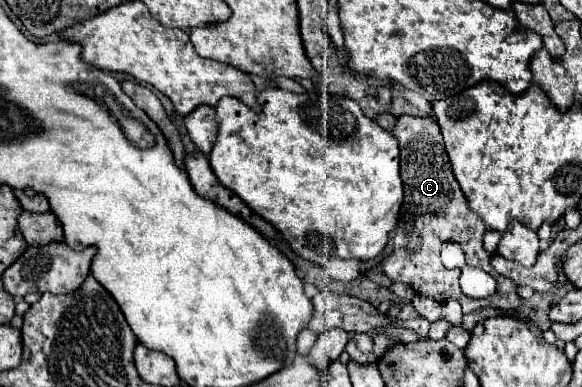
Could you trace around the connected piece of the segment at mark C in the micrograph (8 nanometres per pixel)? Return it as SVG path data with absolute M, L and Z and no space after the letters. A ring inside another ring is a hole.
M401 115L397 117L397 125L393 127L393 135L397 137L399 149L401 149L401 179L405 185L405 199L403 199L401 217L393 237L393 243L395 243L393 253L381 263L385 275L393 281L401 281L409 285L417 295L431 297L439 303L447 299L457 299L463 307L463 313L471 313L481 307L495 307L503 311L517 309L521 305L521 299L515 291L517 285L509 281L507 277L499 275L489 265L491 253L483 249L483 233L485 233L483 221L469 209L467 199L457 179L453 177L439 123L431 117L421 119L413 115ZM449 239L463 247L467 265L481 267L483 271L493 275L493 279L497 281L495 295L487 299L471 299L461 291L459 287L461 271L459 269L449 271L441 265L439 249Z

